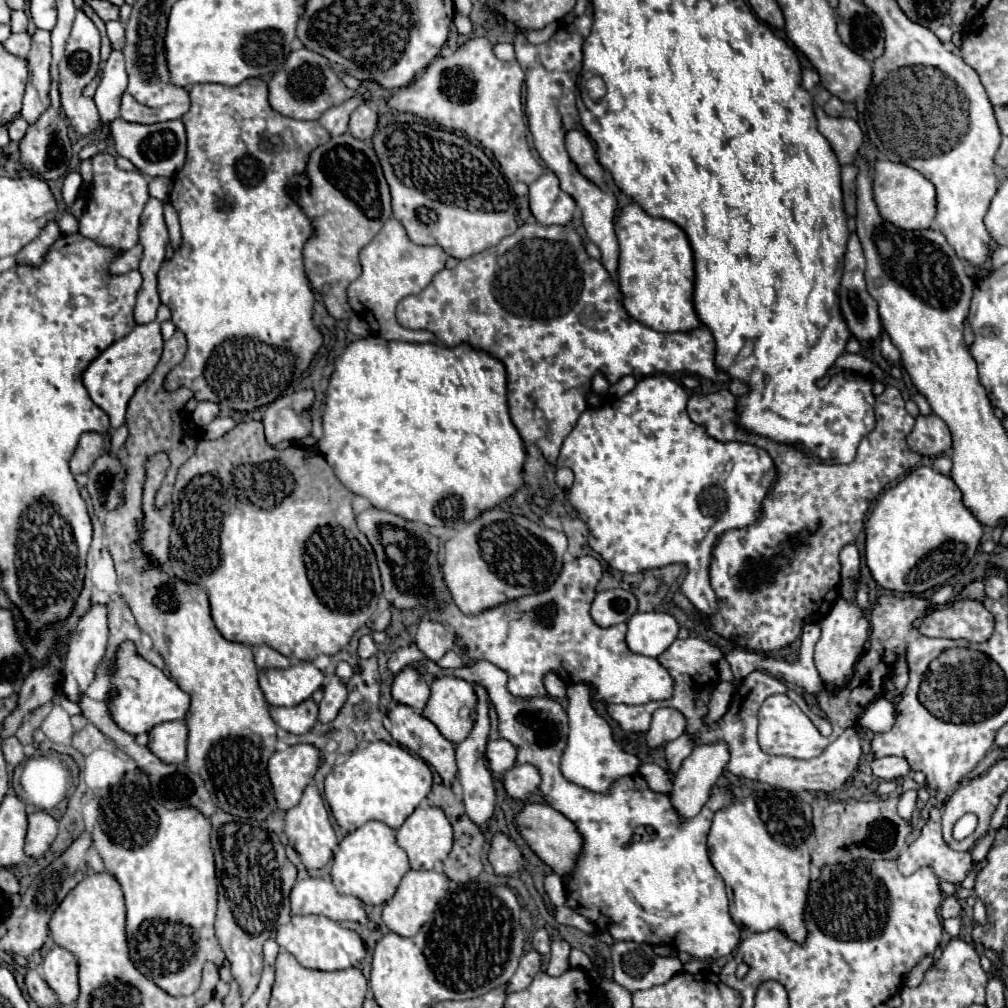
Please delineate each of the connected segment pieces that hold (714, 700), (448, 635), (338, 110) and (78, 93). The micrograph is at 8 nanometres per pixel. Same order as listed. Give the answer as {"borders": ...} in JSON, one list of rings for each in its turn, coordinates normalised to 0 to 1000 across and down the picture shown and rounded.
{"borders":[[[[713,677],[711,679],[711,683],[709,683],[707,690],[705,690],[705,696],[703,696],[701,716],[711,716],[719,708],[719,704],[723,702],[727,685],[729,685],[729,679],[727,677]]],[[[420,613],[414,621],[412,639],[426,655],[434,657],[441,647],[451,643],[451,631],[441,619]]],[[[348,97],[344,101],[336,103],[336,105],[330,105],[324,111],[320,111],[320,115],[316,117],[316,121],[320,123],[320,127],[324,127],[324,131],[328,135],[338,135],[340,131],[344,131],[344,127],[346,127],[346,115],[348,115],[348,111],[356,103],[360,103],[358,97]]],[[[76,10],[76,18],[72,22],[72,30],[70,36],[66,40],[66,48],[64,48],[64,56],[59,62],[59,73],[61,73],[61,83],[59,83],[59,91],[61,91],[61,105],[63,111],[70,123],[70,127],[82,135],[90,135],[98,129],[100,121],[98,121],[98,113],[96,113],[96,105],[92,101],[92,97],[82,93],[82,87],[92,79],[92,75],[98,69],[98,30],[96,26],[82,14],[82,10]]]]}

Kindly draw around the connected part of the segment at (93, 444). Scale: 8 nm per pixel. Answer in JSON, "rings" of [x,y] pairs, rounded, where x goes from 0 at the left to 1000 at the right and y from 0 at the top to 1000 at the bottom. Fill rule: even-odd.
{"rings":[[[84,429],[78,435],[76,446],[70,452],[70,468],[72,470],[84,470],[90,464],[90,460],[102,450],[102,444],[104,444],[104,438],[102,438],[100,431]]]}

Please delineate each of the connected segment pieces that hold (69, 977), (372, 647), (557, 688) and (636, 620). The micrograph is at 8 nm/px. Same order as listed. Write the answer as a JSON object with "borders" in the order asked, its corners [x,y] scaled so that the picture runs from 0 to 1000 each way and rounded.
{"borders":[[[[55,938],[43,950],[43,970],[49,980],[57,986],[61,996],[70,996],[78,988],[76,976],[76,952],[64,940]]],[[[360,631],[356,635],[356,653],[368,653],[374,647],[374,639],[368,631]]],[[[543,669],[541,671],[541,683],[543,683],[547,692],[551,692],[555,696],[561,694],[561,679],[559,679],[559,675],[553,669]]],[[[632,607],[622,617],[622,641],[630,649],[652,653],[672,633],[674,619],[660,607]]]]}

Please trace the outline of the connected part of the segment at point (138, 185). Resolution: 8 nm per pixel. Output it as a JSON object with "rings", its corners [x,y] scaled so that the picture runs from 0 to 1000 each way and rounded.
{"rings":[[[98,153],[92,157],[92,190],[88,190],[88,198],[82,214],[78,216],[78,230],[96,242],[118,246],[120,250],[128,248],[136,242],[136,226],[138,212],[148,198],[146,179],[140,171],[126,171],[116,167],[114,157],[110,153]]]}

